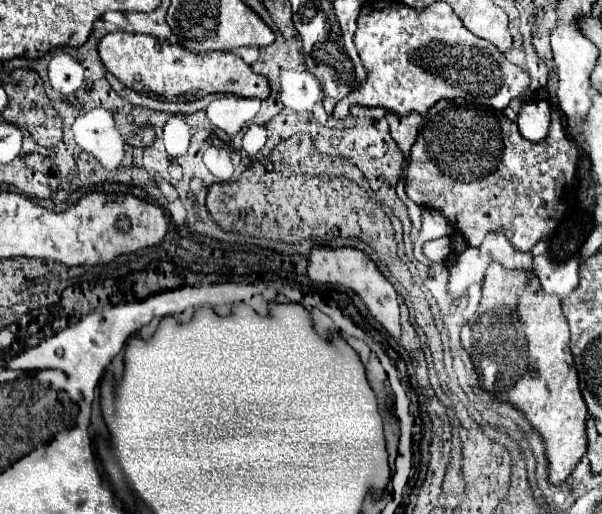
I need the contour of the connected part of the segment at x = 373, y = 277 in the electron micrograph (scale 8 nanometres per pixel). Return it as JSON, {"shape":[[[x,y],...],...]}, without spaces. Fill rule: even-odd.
{"shape":[[[313,247],[311,255],[309,255],[307,273],[309,273],[309,279],[315,283],[331,283],[331,285],[339,285],[339,287],[345,287],[345,289],[351,289],[353,293],[357,293],[361,297],[361,301],[365,303],[365,307],[369,309],[369,313],[375,317],[375,321],[379,321],[395,341],[401,339],[397,293],[391,287],[391,283],[383,277],[383,273],[377,269],[377,265],[365,253],[361,253],[357,249],[349,249],[349,247],[343,247],[343,249]]]}

